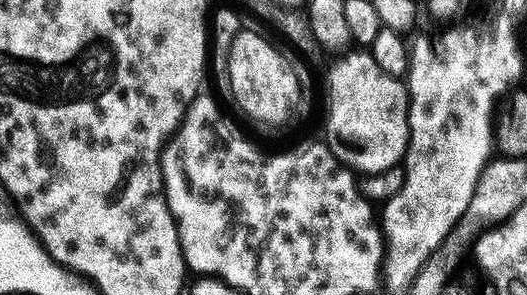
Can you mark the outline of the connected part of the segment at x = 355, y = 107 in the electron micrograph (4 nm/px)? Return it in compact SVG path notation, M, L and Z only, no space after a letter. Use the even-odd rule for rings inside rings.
M353 49L353 54L348 54L345 58L340 58L328 70L328 83L322 86L322 90L328 93L328 115L324 118L324 134L326 145L332 149L334 156L340 159L345 166L353 171L359 172L361 175L377 174L391 166L399 166L403 163L404 154L408 151L408 92L405 83L401 79L390 76L386 72L382 72L382 68L378 68L378 64L374 60L374 56L367 49Z

